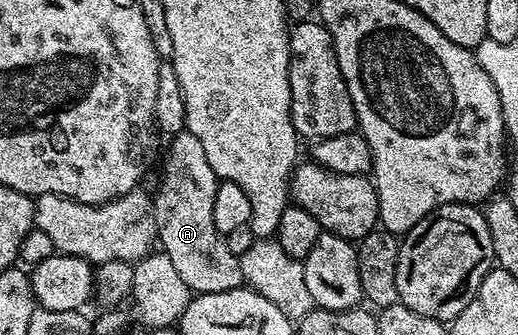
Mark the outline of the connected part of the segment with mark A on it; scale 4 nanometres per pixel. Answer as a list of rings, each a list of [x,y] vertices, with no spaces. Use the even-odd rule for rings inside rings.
[[[182,130],[173,134],[168,153],[162,167],[162,179],[158,191],[154,193],[154,222],[158,227],[157,240],[161,250],[169,255],[180,279],[184,280],[193,294],[219,294],[241,288],[245,282],[237,254],[228,247],[225,238],[217,231],[214,219],[214,203],[220,179],[215,175],[200,139],[191,132]]]

